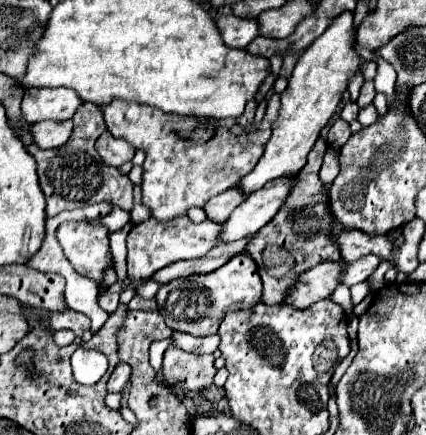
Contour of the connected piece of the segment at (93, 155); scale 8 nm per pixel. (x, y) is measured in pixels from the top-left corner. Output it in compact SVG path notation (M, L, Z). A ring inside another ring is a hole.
M83 103L73 115L73 133L69 141L57 149L39 149L37 145L29 145L27 151L37 159L37 173L41 189L47 197L47 217L55 217L59 211L85 207L87 203L111 201L117 207L131 211L133 207L133 183L119 169L103 163L99 153L95 151L95 141L99 135L107 131L103 121L103 111L97 105Z

